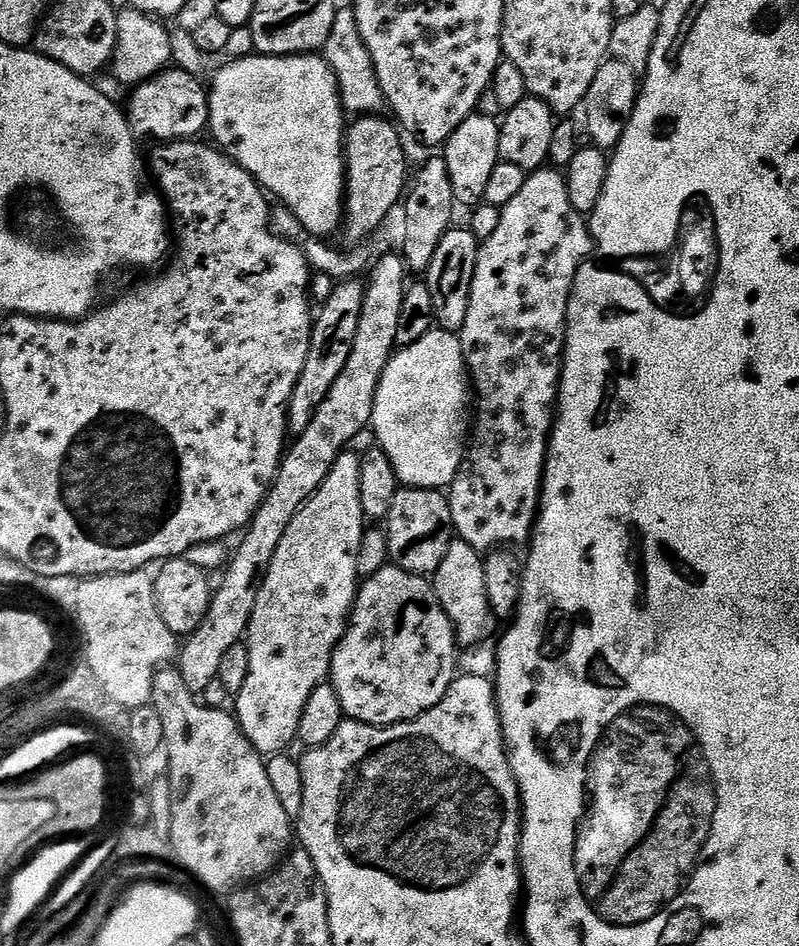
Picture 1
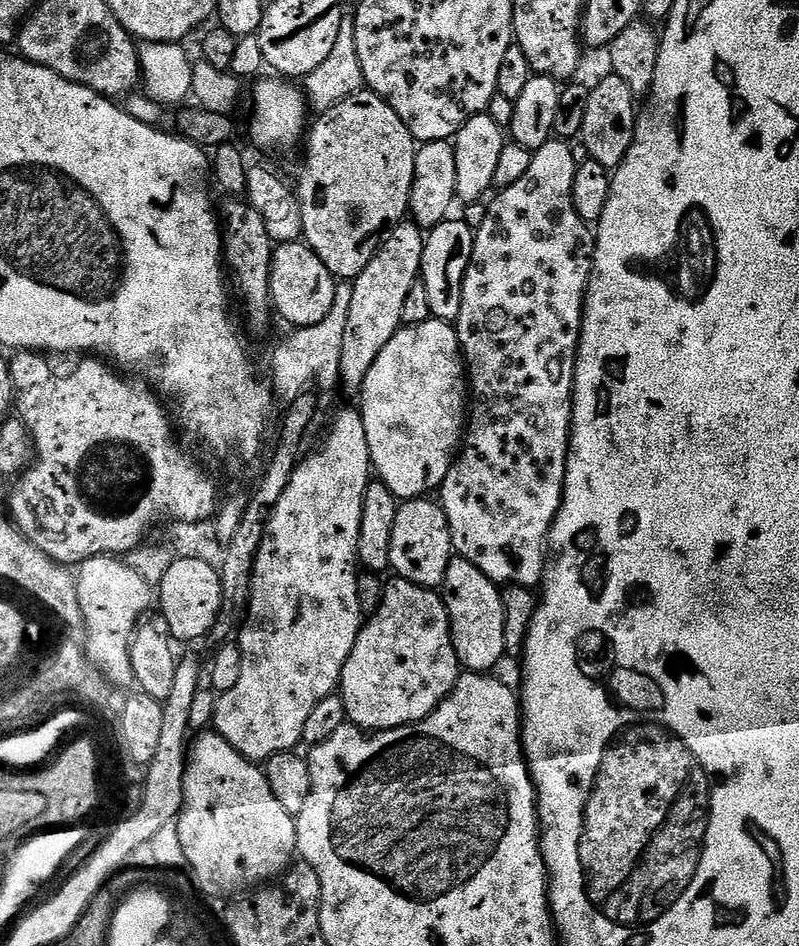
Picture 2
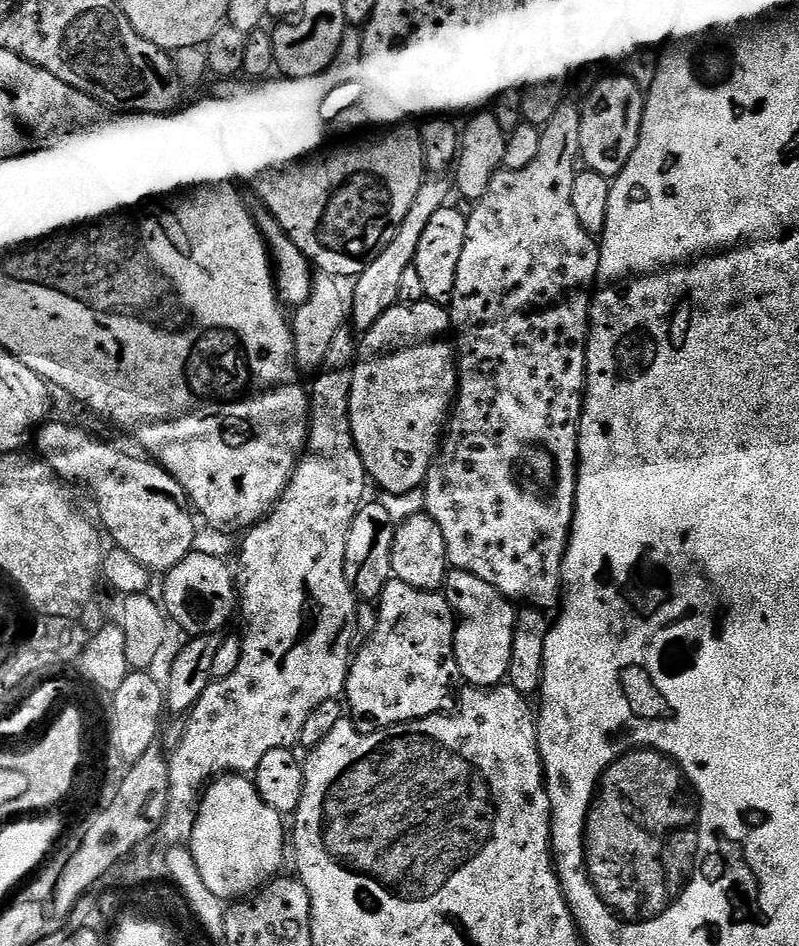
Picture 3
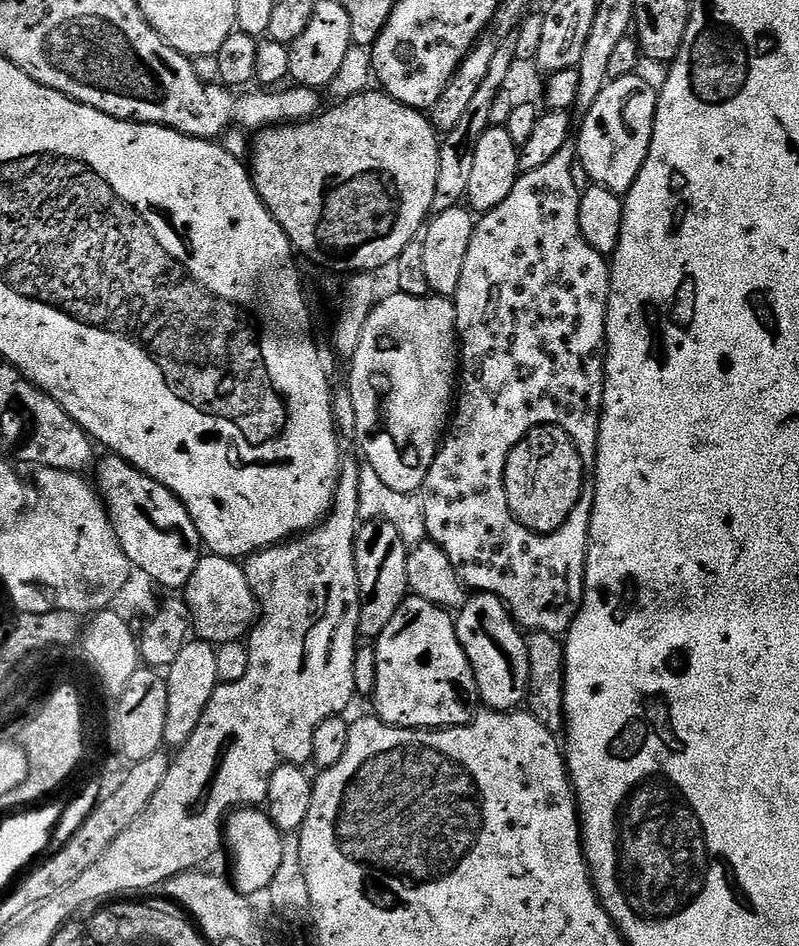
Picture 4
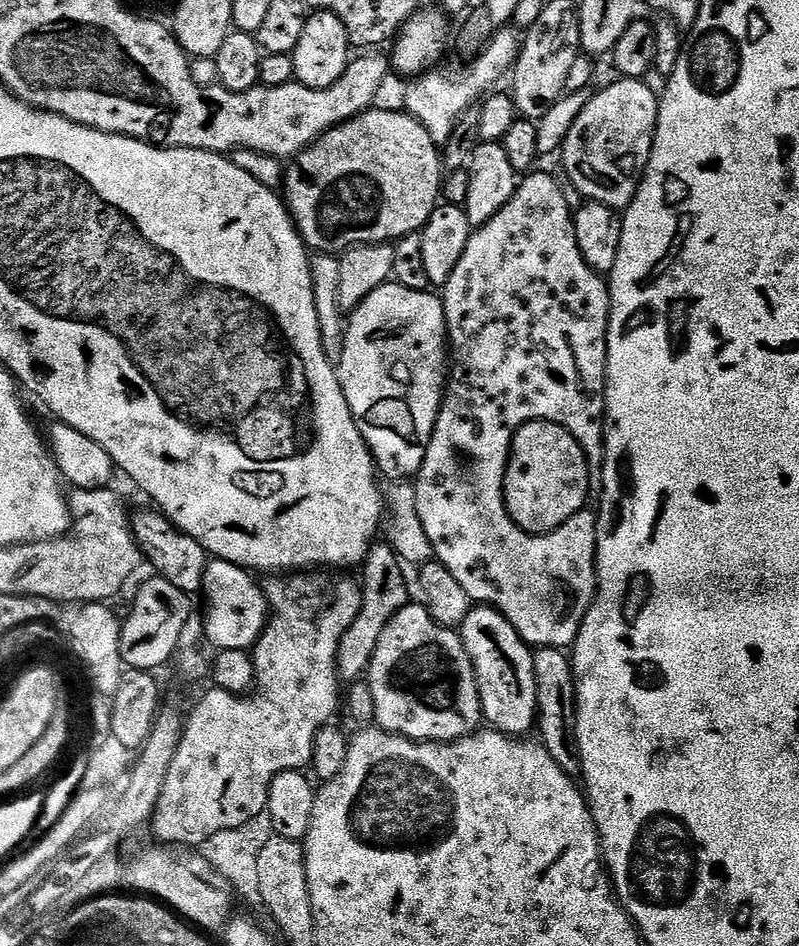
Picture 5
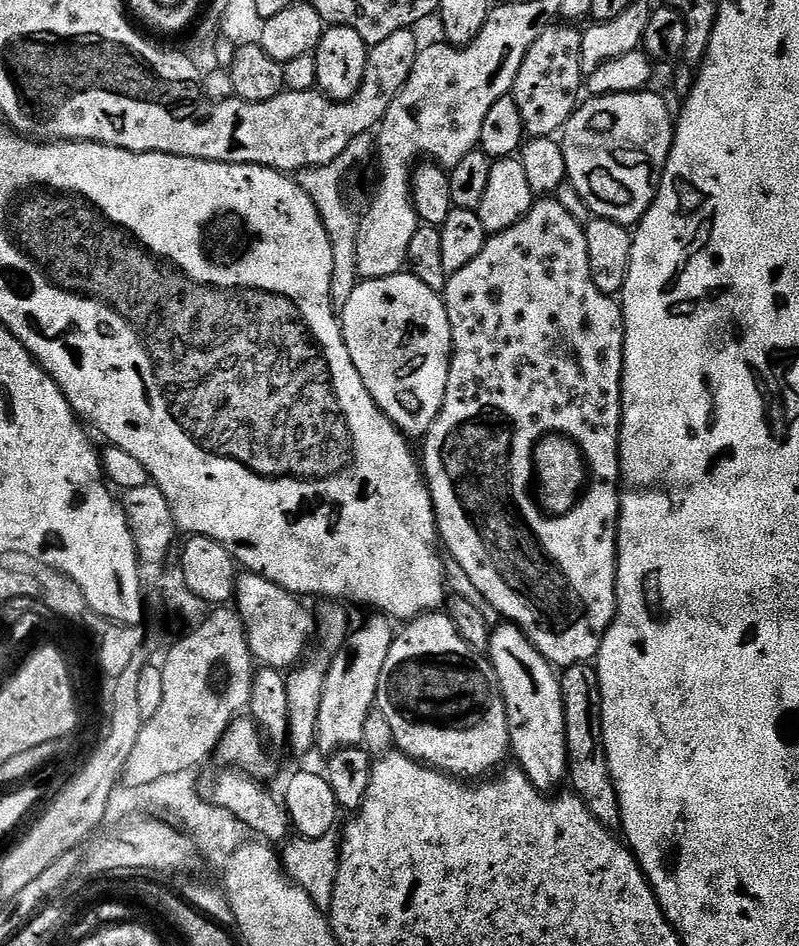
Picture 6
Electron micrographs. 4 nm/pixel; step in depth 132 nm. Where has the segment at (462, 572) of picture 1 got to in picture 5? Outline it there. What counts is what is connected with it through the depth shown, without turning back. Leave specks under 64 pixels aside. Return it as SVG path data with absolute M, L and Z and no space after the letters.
M476 606L458 628L464 649L476 671L480 687L480 711L493 729L513 738L533 731L536 724L536 683L532 665L533 649L524 643L514 626L491 606Z

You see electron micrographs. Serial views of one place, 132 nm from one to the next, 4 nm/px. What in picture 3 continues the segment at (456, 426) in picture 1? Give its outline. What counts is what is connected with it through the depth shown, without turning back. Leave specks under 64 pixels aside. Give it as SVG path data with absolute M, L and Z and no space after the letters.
M421 299L421 304L397 303L395 308L386 310L378 322L369 328L363 337L362 343L358 348L358 359L352 370L352 389L350 390L350 422L352 423L352 433L356 449L360 451L360 457L364 463L364 469L368 471L369 477L376 480L384 487L385 493L403 493L414 491L421 487L424 481L428 479L428 472L432 468L432 462L438 455L438 449L442 443L442 437L446 432L446 425L450 420L450 413L454 407L456 399L456 390L458 387L458 360L454 355L454 344L450 339L450 312L447 307L439 304L433 304L431 300Z

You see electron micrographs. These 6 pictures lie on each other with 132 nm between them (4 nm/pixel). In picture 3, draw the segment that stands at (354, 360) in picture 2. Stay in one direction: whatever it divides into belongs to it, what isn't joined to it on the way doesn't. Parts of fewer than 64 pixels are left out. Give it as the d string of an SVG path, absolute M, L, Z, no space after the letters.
M444 178L425 179L424 185L418 190L418 198L414 198L410 206L410 214L397 230L397 236L366 266L363 273L355 277L353 284L356 285L352 288L352 300L350 296L350 324L357 333L367 333L368 329L374 326L374 322L378 322L382 314L386 314L386 310L396 307L401 299L400 287L404 284L404 275L407 272L409 275L416 259L418 242L430 223L430 218L434 218L436 211L449 203L448 195L453 195L453 192L453 185L449 181L447 184Z

